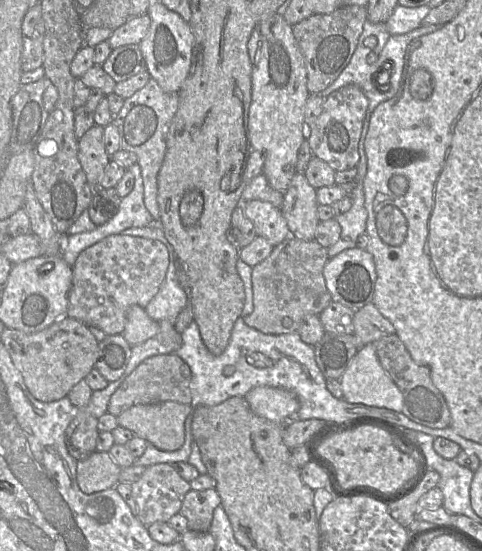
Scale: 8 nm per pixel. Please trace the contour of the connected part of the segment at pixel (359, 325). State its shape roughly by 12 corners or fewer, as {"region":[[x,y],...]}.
{"region":[[373,303],[354,312],[360,347],[395,333]]}

